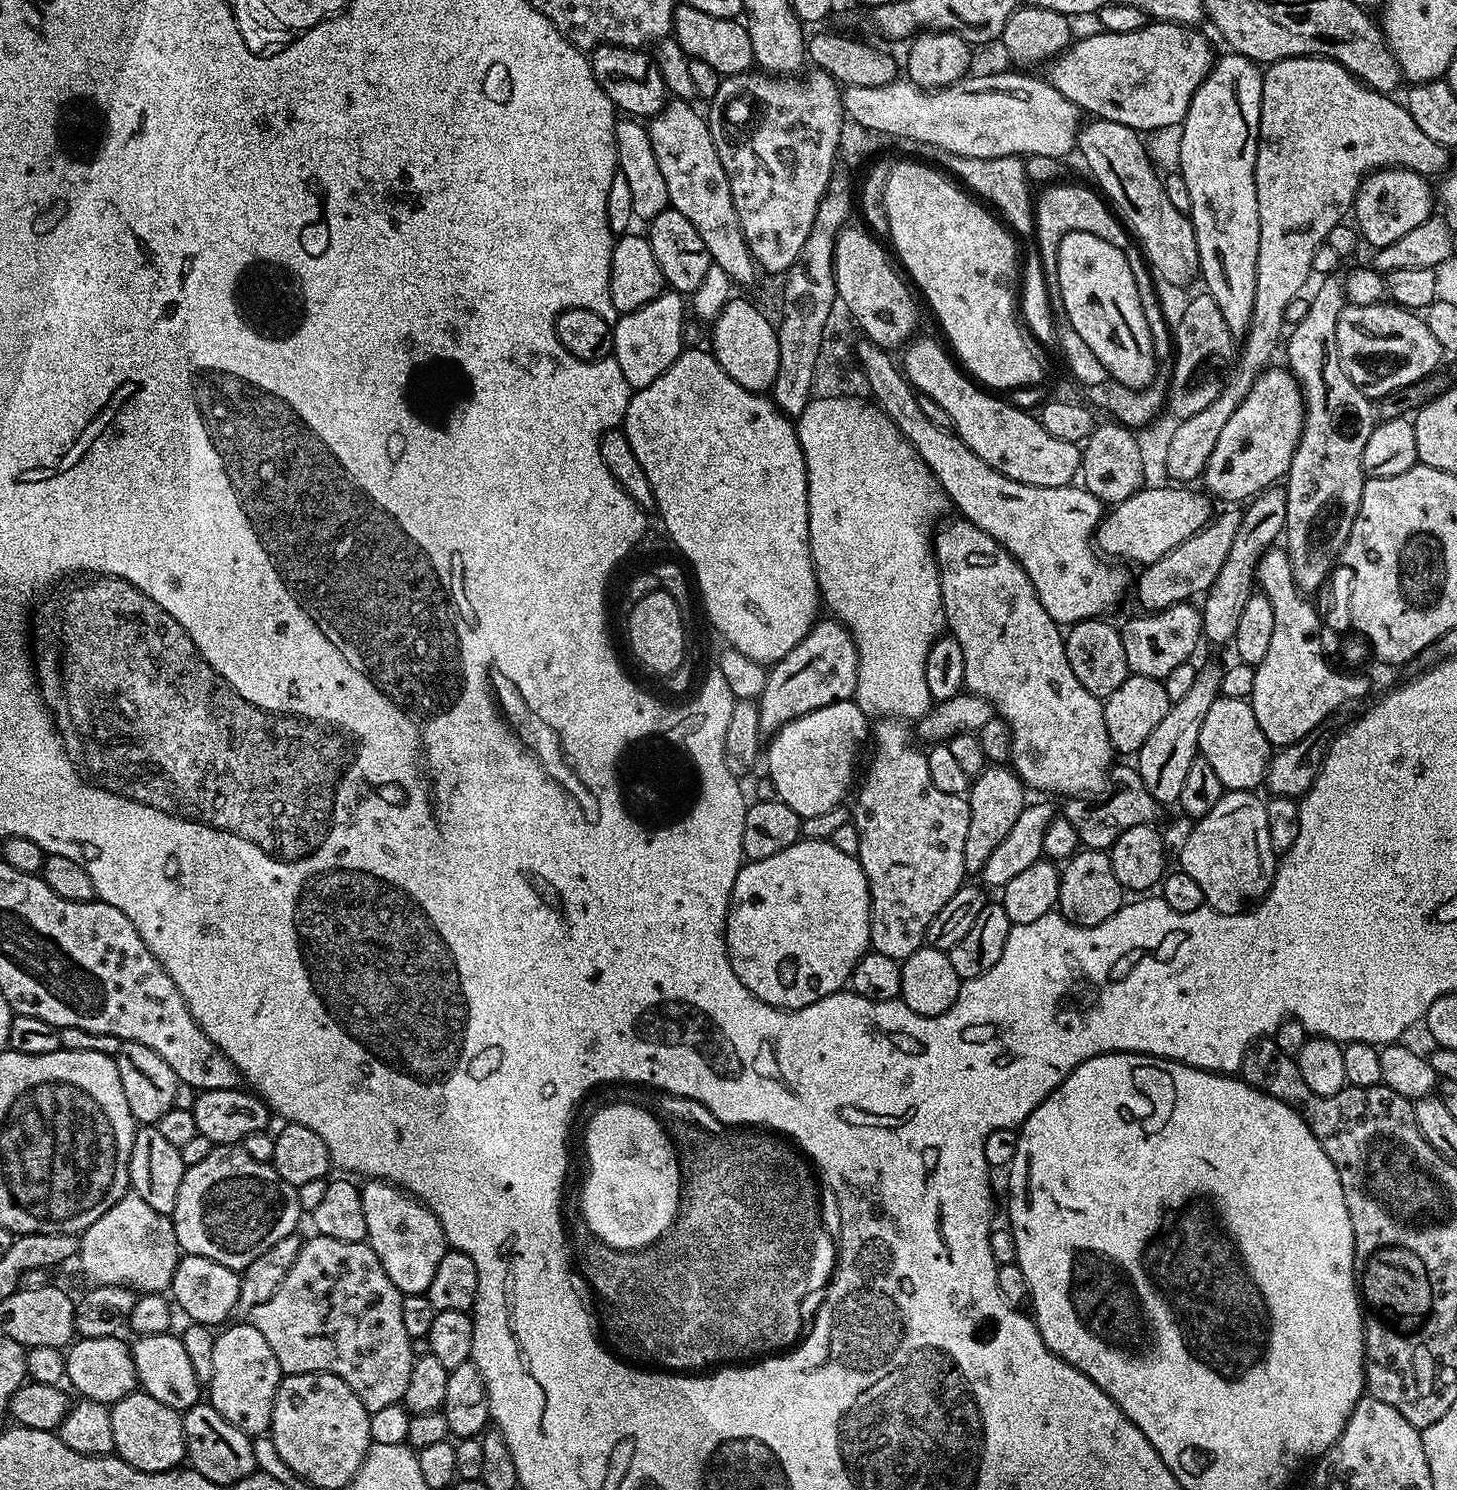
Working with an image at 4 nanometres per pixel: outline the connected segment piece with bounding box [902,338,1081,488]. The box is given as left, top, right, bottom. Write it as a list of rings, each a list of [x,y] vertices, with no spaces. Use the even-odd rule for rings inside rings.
[[[913,339],[902,352],[902,371],[908,383],[920,396],[934,398],[934,402],[938,402],[938,406],[950,414],[956,435],[963,444],[970,446],[970,450],[974,450],[974,454],[978,454],[978,458],[982,458],[982,462],[1006,478],[1030,486],[1067,488],[1075,481],[1072,479],[1077,479],[1081,453],[1077,445],[1062,438],[1054,438],[1054,434],[1040,427],[1039,419],[1033,413],[1031,416],[999,400],[996,397],[999,395],[985,390],[975,379],[965,375],[961,365],[949,355],[943,343],[940,345],[932,340],[920,339]]]

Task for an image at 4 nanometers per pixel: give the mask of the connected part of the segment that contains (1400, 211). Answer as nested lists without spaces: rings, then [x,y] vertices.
[[[1378,168],[1374,172],[1369,172],[1364,179],[1360,181],[1360,188],[1356,191],[1354,201],[1354,217],[1356,224],[1360,227],[1360,232],[1364,235],[1364,240],[1372,244],[1373,249],[1385,248],[1390,246],[1390,242],[1398,242],[1414,226],[1422,226],[1432,215],[1432,188],[1427,179],[1418,172],[1412,172],[1408,168]]]

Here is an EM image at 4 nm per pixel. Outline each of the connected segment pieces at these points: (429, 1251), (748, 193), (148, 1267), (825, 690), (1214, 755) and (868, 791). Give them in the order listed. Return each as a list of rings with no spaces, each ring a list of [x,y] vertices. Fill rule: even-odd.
[[[368,1178],[363,1183],[360,1197],[362,1214],[366,1214],[366,1242],[374,1254],[378,1254],[382,1270],[386,1270],[390,1282],[394,1282],[405,1296],[427,1293],[430,1282],[434,1282],[438,1262],[442,1262],[444,1253],[450,1248],[438,1218],[427,1204],[397,1185],[379,1178]]]
[[[749,70],[739,72],[737,76],[725,76],[721,79],[718,90],[711,96],[712,104],[706,111],[708,129],[714,138],[714,146],[718,150],[718,158],[722,162],[722,170],[726,170],[726,178],[730,182],[730,194],[734,198],[734,210],[738,214],[738,222],[744,231],[744,241],[748,244],[750,254],[756,259],[757,265],[768,272],[787,273],[792,267],[792,263],[798,258],[806,238],[810,234],[810,226],[814,226],[816,211],[820,205],[820,200],[824,197],[824,191],[834,179],[832,167],[838,164],[838,153],[840,151],[840,135],[846,121],[844,111],[844,101],[841,89],[838,87],[832,76],[826,72],[812,70],[812,73],[805,78],[804,84],[795,84],[792,78],[777,78],[763,70]]]
[[[127,1191],[123,1198],[114,1202],[98,1222],[94,1222],[78,1240],[78,1255],[82,1262],[82,1273],[92,1279],[93,1285],[109,1284],[119,1288],[131,1288],[137,1294],[145,1292],[167,1293],[172,1287],[174,1270],[181,1258],[180,1243],[176,1237],[176,1231],[172,1225],[171,1216],[158,1214],[154,1206],[142,1202],[134,1191]]]
[[[835,618],[817,619],[816,623],[813,624],[811,630],[806,634],[806,638],[802,642],[798,642],[798,646],[794,646],[794,650],[790,650],[790,654],[786,654],[786,658],[776,661],[775,664],[771,665],[770,671],[765,675],[764,678],[764,689],[760,692],[758,697],[758,707],[760,710],[760,730],[764,734],[774,734],[782,726],[786,726],[786,722],[790,722],[794,718],[798,718],[802,714],[810,714],[814,710],[818,710],[822,706],[827,704],[833,704],[839,700],[851,700],[856,694],[856,679],[858,678],[858,650],[856,649],[856,643],[852,637],[851,632]]]
[[[1223,694],[1217,696],[1214,706],[1206,710],[1206,718],[1202,718],[1198,746],[1199,755],[1214,766],[1214,774],[1218,774],[1225,789],[1233,792],[1256,790],[1259,784],[1261,787],[1265,783],[1274,748],[1266,734],[1262,734],[1258,718],[1254,718],[1254,710],[1247,699],[1239,700]]]
[[[880,718],[874,724],[874,740],[876,736],[876,757],[872,760],[872,765],[868,768],[868,777],[864,780],[864,785],[860,788],[860,793],[856,796],[856,806],[854,805],[854,823],[858,830],[860,839],[860,855],[858,857],[862,870],[868,879],[868,893],[872,899],[872,929],[870,938],[872,939],[871,951],[886,954],[886,958],[894,958],[903,962],[910,958],[919,948],[925,947],[928,927],[930,922],[934,922],[934,914],[954,898],[956,891],[964,887],[966,883],[966,873],[964,870],[964,855],[966,854],[966,830],[970,830],[970,806],[964,796],[946,794],[934,786],[930,778],[930,766],[927,755],[916,745],[917,737],[910,727],[909,721],[903,718]]]

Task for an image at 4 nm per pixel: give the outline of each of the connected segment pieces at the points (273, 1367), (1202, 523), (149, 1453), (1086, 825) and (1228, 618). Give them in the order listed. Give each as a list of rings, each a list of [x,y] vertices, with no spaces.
[[[251,1322],[229,1323],[214,1342],[214,1374],[206,1385],[206,1396],[214,1410],[245,1435],[255,1438],[271,1429],[274,1398],[282,1379],[278,1358],[266,1338],[258,1334]]]
[[[1168,486],[1172,488],[1141,487],[1126,502],[1115,505],[1112,512],[1101,519],[1094,540],[1105,557],[1133,560],[1139,566],[1158,562],[1174,546],[1186,542],[1195,532],[1201,532],[1213,519],[1212,504],[1192,486]]]
[[[143,1390],[130,1393],[111,1405],[111,1410],[110,1426],[114,1426],[114,1452],[120,1459],[143,1472],[171,1472],[185,1463],[181,1413],[158,1402],[158,1398]]]
[[[1139,771],[1128,772],[1112,789],[1107,789],[1108,797],[1100,798],[1072,798],[1067,801],[1068,812],[1066,819],[1078,830],[1081,845],[1088,850],[1108,850],[1112,843],[1120,837],[1130,826],[1152,824],[1155,816],[1162,812],[1162,806],[1150,794],[1146,782],[1142,782]]]
[[[1273,486],[1257,492],[1251,497],[1248,509],[1243,509],[1240,525],[1234,534],[1234,542],[1230,546],[1230,554],[1226,554],[1226,562],[1222,562],[1222,570],[1218,570],[1218,578],[1208,587],[1203,597],[1202,615],[1204,617],[1204,636],[1216,644],[1226,645],[1236,637],[1242,610],[1254,593],[1257,583],[1256,566],[1260,557],[1283,537],[1286,526],[1286,502],[1288,493],[1283,487]]]

